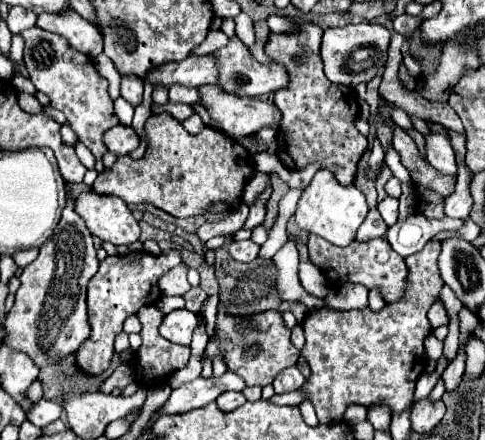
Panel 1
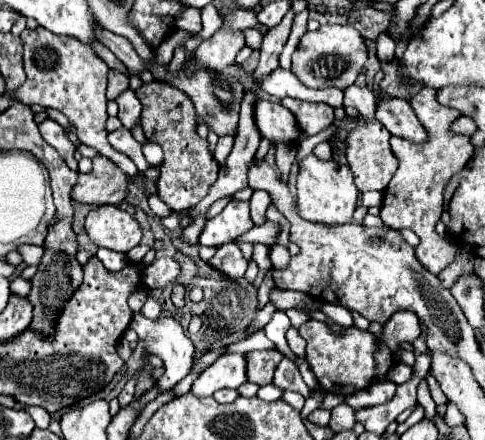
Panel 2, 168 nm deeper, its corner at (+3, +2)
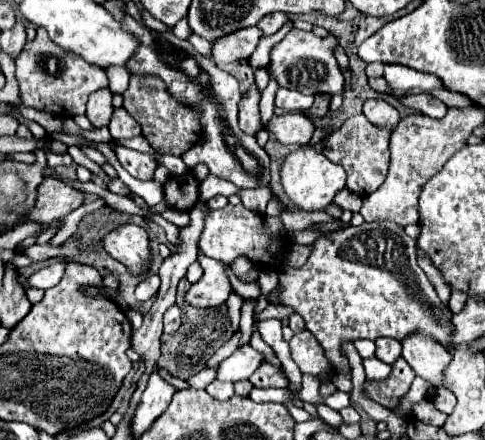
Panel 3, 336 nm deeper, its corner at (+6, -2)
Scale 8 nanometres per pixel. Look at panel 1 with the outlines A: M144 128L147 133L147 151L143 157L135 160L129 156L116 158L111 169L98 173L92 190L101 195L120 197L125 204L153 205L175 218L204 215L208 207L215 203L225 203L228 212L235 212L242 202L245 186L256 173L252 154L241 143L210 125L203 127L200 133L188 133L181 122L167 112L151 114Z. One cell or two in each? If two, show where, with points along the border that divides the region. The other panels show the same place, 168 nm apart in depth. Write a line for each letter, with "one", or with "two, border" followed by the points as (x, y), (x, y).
A: one

